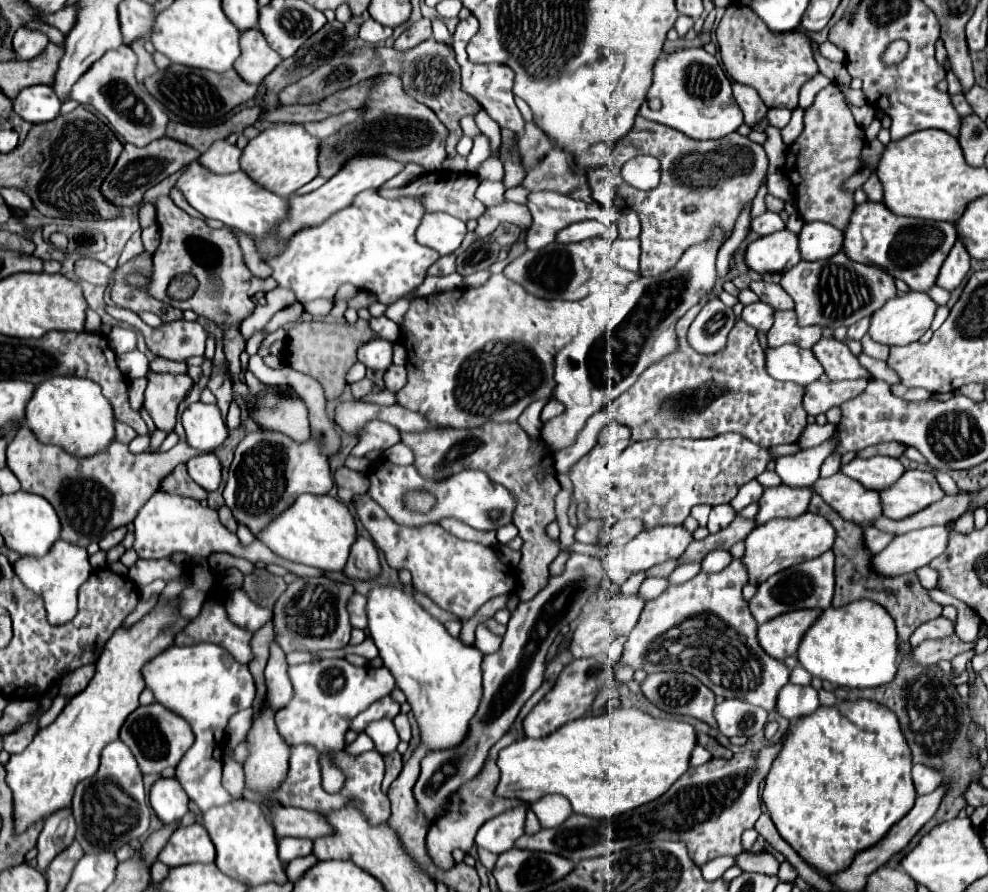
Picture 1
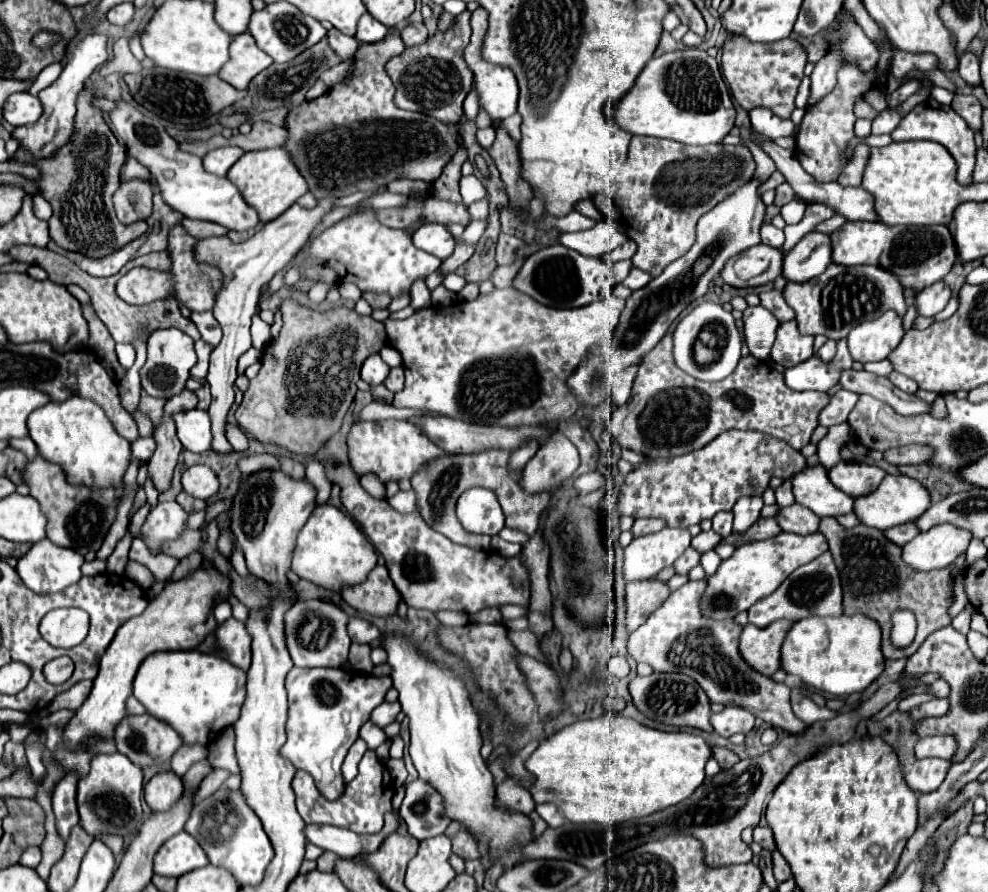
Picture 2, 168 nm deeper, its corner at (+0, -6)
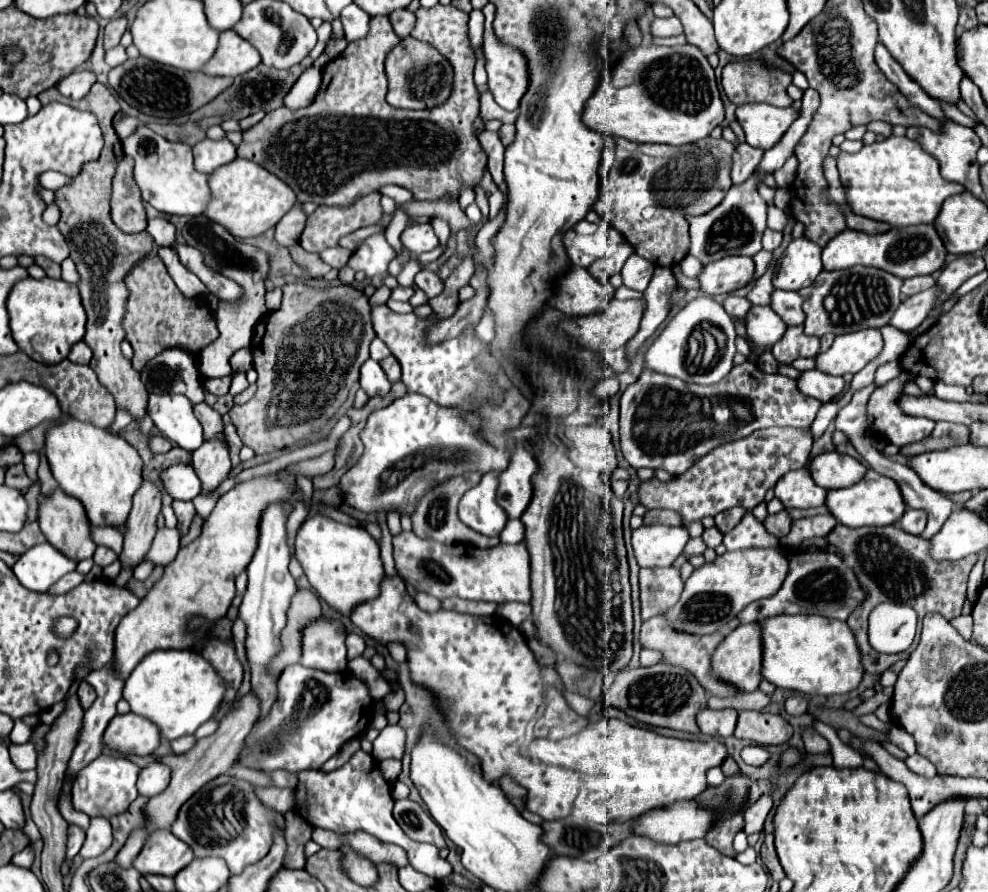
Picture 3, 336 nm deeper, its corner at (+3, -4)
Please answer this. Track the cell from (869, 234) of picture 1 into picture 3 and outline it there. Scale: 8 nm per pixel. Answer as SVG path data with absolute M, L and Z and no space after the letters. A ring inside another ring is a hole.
M918 224L908 228L892 228L884 234L864 234L858 230L842 230L828 242L822 250L822 264L824 270L844 270L852 266L874 266L880 270L886 270L902 280L914 278L914 276L926 276L940 270L946 262L946 250L944 242L938 236L934 224Z

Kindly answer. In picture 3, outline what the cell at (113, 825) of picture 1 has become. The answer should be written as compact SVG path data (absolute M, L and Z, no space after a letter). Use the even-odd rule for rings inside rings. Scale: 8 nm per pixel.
M98 756L92 760L84 770L78 772L74 786L72 786L72 804L76 810L88 814L90 818L102 816L110 820L116 814L122 814L128 810L128 806L136 800L136 778L140 768L124 758L110 758L110 756Z

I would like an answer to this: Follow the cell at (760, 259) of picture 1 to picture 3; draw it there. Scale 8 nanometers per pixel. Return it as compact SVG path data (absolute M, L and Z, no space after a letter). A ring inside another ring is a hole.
M736 256L736 258L722 258L718 262L712 262L704 266L700 280L700 290L704 290L710 296L716 294L728 294L738 288L744 288L752 282L754 274L754 262L748 256Z

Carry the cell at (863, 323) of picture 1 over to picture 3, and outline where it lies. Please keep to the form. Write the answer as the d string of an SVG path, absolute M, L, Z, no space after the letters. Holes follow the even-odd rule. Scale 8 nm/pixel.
M816 368L804 370L796 380L796 384L800 386L800 392L804 392L806 396L818 398L822 402L830 402L844 390L842 376L824 374L822 370L816 370Z

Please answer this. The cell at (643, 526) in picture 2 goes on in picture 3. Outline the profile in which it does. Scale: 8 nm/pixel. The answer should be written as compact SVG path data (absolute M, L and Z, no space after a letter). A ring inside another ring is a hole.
M648 510L644 514L644 524L666 524L680 526L680 516L672 510Z

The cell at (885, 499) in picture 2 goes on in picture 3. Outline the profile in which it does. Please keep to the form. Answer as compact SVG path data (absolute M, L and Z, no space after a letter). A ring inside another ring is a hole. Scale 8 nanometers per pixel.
M868 468L866 476L858 484L842 490L830 490L826 498L826 506L836 520L840 520L844 526L850 526L850 528L896 524L906 510L904 498L900 494L900 486L896 486L892 478L876 474L876 470L872 468Z

